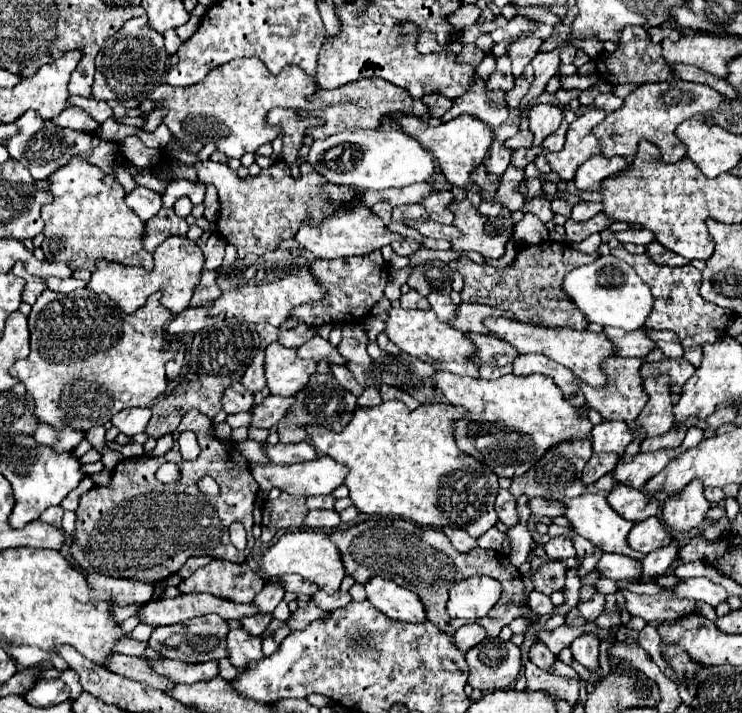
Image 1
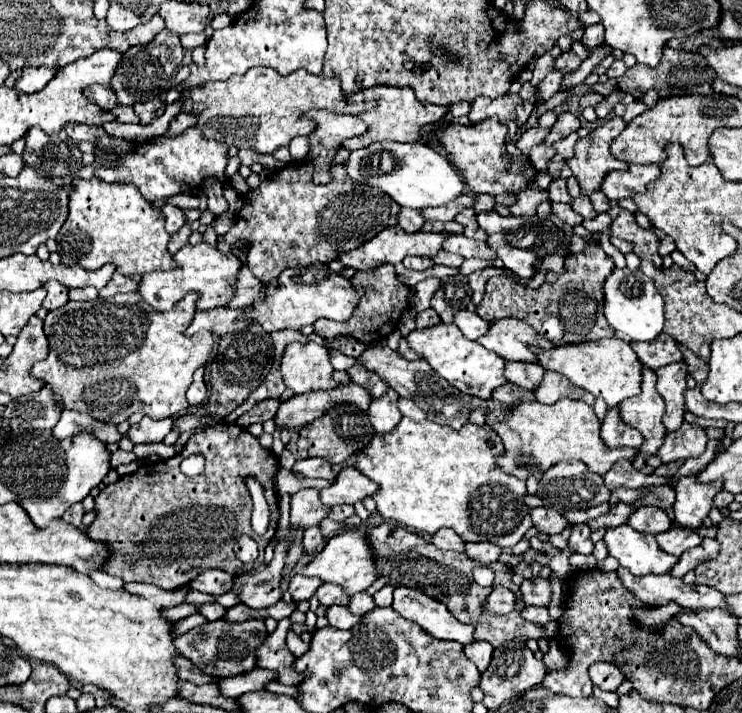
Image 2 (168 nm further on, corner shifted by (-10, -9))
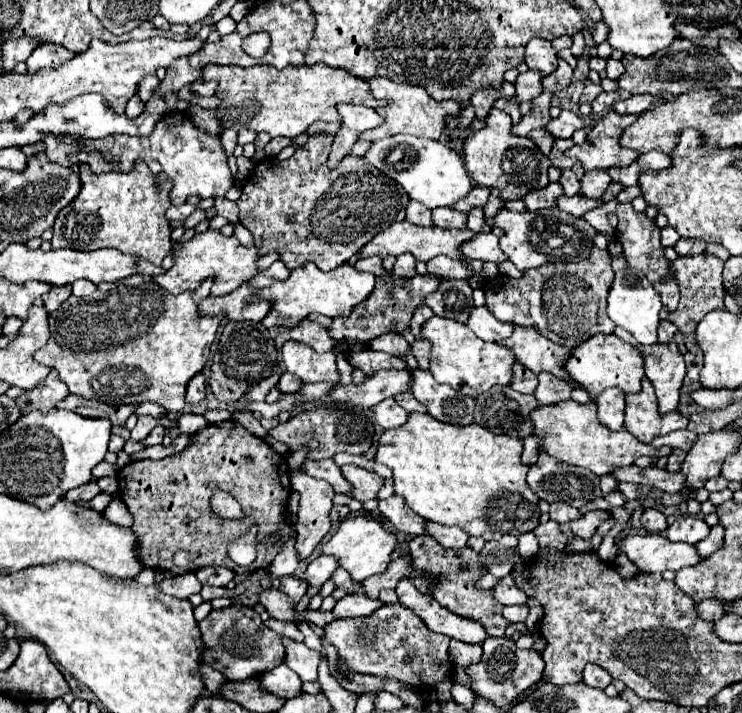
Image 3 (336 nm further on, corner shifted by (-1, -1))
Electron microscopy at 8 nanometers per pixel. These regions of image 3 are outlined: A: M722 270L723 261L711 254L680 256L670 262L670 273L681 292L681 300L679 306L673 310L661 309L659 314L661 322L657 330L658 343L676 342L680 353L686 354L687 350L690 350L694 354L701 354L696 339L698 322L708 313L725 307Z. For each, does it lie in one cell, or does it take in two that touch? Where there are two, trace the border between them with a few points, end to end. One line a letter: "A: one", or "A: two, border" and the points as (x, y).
A: two, border (661, 320), (669, 320), (678, 329), (687, 349)

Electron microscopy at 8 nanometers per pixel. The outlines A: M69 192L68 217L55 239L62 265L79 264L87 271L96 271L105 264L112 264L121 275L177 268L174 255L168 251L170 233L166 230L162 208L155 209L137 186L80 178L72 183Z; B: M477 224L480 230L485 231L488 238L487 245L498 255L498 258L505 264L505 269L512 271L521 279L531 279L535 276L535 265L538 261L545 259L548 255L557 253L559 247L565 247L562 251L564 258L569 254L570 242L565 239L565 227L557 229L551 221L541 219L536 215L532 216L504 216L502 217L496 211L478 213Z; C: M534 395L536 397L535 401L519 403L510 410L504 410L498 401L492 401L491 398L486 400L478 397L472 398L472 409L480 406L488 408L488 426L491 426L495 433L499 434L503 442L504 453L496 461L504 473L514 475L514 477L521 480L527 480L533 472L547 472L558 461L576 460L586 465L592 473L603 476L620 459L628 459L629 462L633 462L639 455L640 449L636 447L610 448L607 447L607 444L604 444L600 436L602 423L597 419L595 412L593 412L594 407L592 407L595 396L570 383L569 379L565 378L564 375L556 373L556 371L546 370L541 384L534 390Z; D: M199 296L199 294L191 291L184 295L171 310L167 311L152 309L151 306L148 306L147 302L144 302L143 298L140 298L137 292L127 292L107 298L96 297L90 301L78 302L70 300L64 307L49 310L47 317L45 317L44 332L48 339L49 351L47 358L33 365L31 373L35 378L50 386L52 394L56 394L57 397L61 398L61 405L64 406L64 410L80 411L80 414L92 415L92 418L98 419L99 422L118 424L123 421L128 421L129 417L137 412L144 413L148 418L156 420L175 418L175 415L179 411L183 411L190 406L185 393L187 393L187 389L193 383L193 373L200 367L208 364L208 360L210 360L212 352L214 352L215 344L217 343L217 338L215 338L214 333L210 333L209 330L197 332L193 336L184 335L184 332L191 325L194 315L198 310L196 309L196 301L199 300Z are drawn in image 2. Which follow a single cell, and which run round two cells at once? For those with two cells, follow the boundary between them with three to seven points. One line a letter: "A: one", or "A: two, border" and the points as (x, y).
A: one
B: one
C: two, border (536, 400), (544, 404), (553, 404), (559, 398), (566, 397), (583, 400), (591, 406)
D: one

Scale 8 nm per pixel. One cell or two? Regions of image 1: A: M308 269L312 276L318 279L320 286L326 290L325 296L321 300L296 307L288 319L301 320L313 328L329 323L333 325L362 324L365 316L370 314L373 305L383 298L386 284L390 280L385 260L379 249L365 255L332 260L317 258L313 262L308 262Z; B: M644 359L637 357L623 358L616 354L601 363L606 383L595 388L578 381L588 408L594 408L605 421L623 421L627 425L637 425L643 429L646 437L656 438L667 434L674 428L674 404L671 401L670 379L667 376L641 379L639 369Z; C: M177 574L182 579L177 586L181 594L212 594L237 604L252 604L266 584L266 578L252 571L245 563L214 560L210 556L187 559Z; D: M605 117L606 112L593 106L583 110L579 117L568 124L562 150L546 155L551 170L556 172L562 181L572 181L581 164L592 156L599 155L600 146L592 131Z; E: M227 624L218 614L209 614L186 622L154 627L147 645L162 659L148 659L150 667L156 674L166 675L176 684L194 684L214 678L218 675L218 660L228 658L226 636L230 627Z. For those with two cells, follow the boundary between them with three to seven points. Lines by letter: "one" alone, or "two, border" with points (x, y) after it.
A: one
B: two, border (643, 379), (642, 386), (647, 400), (633, 420), (633, 423)
C: two, border (212, 559), (197, 569), (182, 580)
D: one
E: two, border (162, 659), (167, 658), (190, 663), (217, 661)

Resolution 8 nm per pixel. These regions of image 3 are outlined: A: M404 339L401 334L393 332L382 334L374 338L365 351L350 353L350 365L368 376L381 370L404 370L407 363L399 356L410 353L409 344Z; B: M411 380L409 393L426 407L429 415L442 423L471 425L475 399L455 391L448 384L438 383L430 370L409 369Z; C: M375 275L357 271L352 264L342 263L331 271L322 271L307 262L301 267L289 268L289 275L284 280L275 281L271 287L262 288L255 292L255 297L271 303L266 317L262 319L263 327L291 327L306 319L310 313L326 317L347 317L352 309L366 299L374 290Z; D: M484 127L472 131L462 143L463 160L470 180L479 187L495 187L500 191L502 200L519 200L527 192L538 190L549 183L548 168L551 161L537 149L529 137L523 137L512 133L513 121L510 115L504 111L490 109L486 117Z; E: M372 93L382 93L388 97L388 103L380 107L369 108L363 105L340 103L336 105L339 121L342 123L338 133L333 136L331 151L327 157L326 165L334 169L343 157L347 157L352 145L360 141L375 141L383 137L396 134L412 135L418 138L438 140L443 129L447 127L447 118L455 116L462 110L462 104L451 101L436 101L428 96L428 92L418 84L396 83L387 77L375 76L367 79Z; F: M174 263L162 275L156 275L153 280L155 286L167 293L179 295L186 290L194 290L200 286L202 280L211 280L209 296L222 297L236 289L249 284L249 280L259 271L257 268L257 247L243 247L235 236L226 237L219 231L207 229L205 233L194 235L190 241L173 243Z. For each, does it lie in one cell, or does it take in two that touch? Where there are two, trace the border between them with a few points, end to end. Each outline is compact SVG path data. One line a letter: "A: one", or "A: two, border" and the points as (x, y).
A: two, border (369, 348), (384, 351), (398, 356)
B: one
C: one
D: one
E: two, border (375, 108), (375, 112), (382, 121), (375, 127), (360, 132), (357, 135), (357, 139)
F: one

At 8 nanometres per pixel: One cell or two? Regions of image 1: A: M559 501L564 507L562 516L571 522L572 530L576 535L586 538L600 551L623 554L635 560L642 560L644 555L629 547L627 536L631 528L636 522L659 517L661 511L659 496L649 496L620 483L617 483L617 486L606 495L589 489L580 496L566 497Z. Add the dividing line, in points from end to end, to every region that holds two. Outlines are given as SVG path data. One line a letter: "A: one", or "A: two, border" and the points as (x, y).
A: two, border (606, 495), (605, 501), (613, 509), (626, 519), (634, 522)

